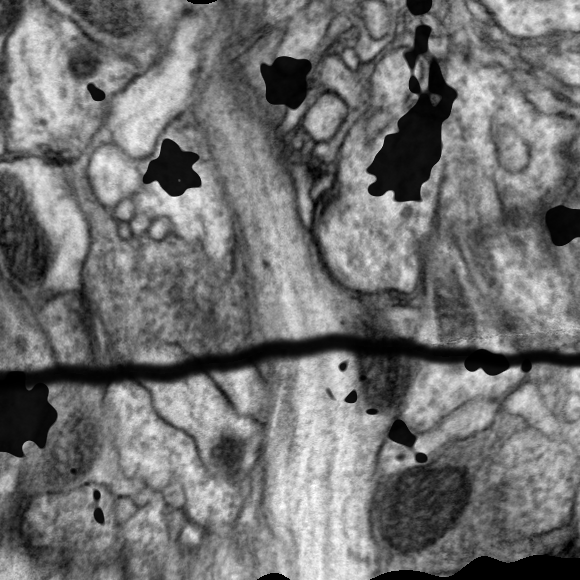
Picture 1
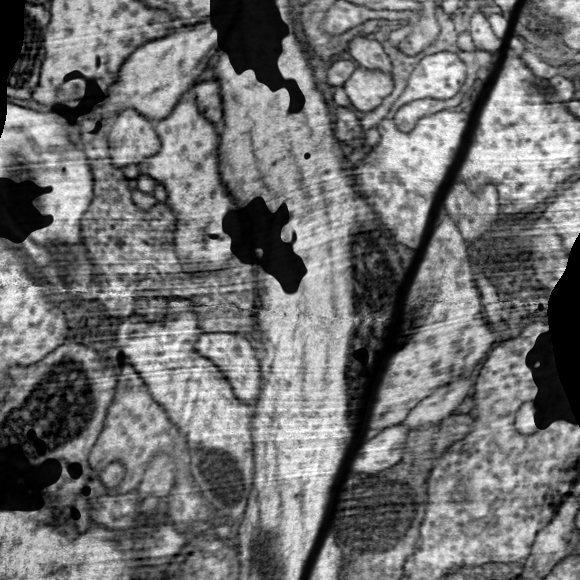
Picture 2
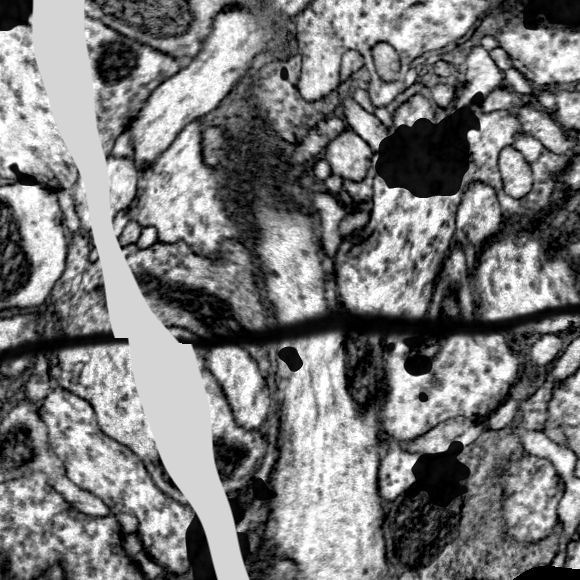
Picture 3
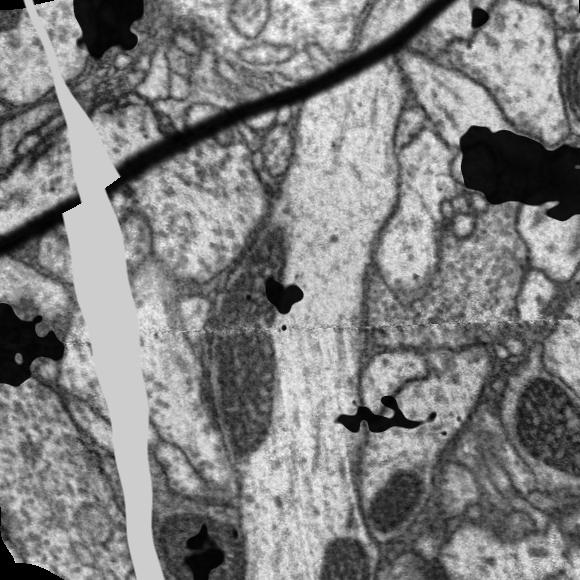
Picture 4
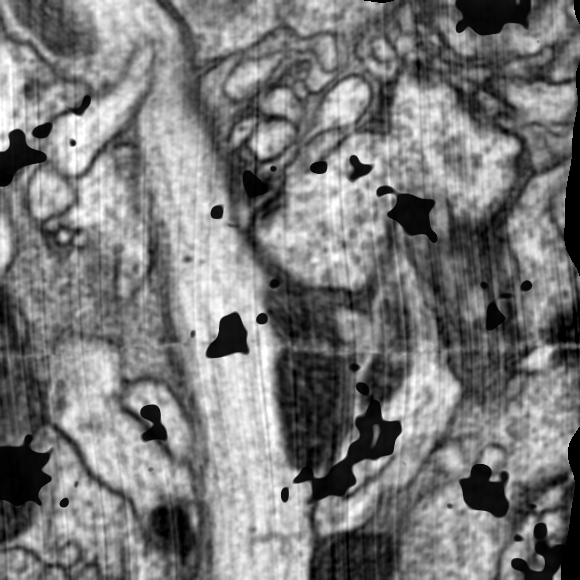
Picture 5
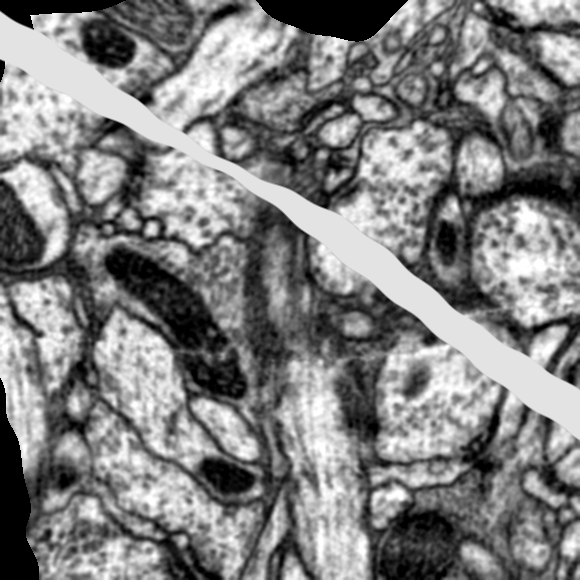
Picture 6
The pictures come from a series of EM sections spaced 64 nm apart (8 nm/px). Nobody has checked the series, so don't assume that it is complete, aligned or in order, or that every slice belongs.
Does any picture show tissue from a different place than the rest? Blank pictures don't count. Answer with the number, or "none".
none

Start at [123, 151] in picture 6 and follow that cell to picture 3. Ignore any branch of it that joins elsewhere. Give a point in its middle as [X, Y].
[122, 148]

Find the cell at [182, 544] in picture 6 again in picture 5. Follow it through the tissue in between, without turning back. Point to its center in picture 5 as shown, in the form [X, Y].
[110, 561]

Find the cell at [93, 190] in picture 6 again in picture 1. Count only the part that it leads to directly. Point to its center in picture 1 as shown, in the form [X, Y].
[113, 174]

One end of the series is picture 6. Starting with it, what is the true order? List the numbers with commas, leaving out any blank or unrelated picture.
6, 3, 1, 5, 2, 4

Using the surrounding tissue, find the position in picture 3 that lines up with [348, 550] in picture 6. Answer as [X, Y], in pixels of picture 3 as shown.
[353, 533]

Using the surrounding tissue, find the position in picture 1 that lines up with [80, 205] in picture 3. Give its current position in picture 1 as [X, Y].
[95, 176]

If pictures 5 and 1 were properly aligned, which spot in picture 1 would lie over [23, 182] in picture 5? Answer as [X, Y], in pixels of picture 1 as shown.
[82, 165]

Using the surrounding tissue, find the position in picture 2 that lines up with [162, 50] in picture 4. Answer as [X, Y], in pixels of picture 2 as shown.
[473, 3]

